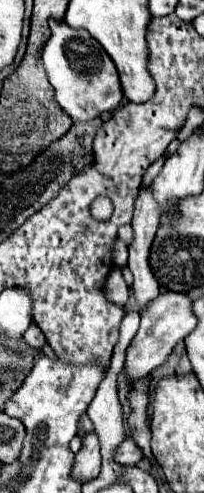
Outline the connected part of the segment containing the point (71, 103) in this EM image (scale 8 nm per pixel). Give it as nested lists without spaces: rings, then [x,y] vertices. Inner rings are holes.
[[[51,20],[49,28],[53,34],[43,50],[43,64],[51,86],[55,88],[57,104],[73,118],[73,122],[87,122],[97,118],[101,112],[115,110],[123,98],[123,92],[119,86],[117,68],[101,44],[91,38],[87,30],[75,30],[67,26],[65,20]]]

